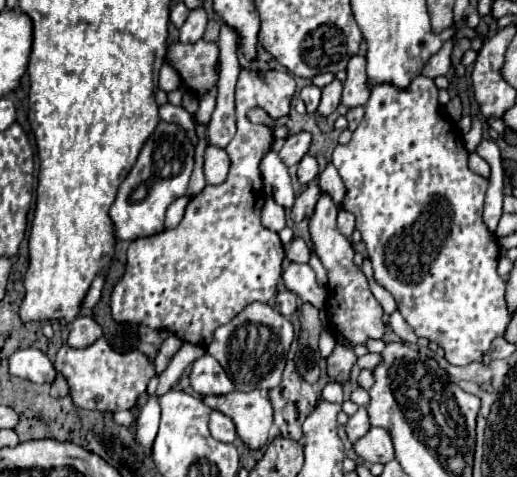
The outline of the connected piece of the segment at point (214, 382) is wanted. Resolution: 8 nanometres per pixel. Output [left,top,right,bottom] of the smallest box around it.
[190,353,234,395]

